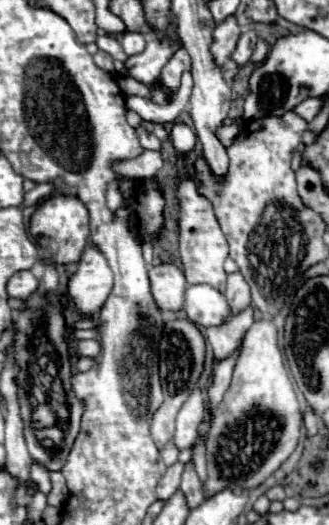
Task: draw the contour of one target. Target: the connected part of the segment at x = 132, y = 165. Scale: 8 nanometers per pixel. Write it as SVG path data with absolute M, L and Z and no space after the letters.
M143 151L131 161L117 163L115 171L123 171L125 175L135 179L151 179L161 167L163 167L163 159L159 151Z

